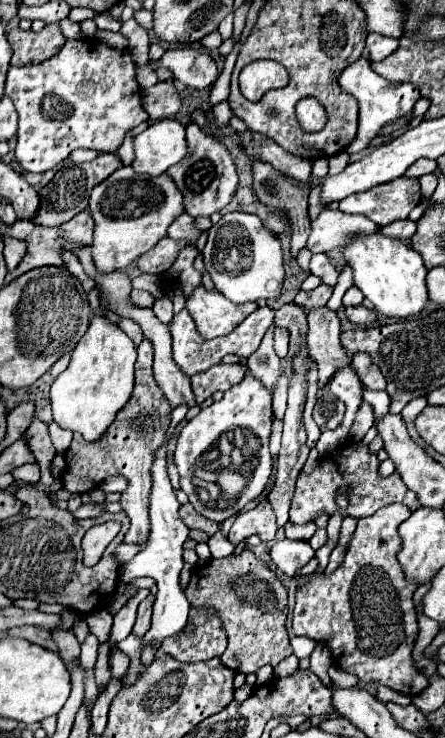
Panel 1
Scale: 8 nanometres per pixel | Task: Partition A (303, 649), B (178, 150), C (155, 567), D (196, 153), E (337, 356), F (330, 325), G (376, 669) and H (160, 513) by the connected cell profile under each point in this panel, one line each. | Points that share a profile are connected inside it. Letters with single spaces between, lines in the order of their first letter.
A
B
C H
D
E F
G

